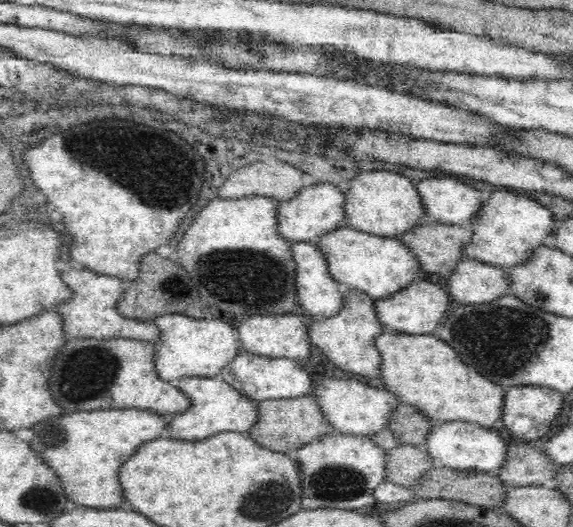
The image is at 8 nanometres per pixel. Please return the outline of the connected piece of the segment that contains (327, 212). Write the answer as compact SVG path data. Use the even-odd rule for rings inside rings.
M314 184L305 186L292 199L283 201L277 206L275 217L277 230L280 237L283 237L287 244L293 246L298 242L312 242L323 233L343 226L345 222L344 214L344 190L329 184Z

